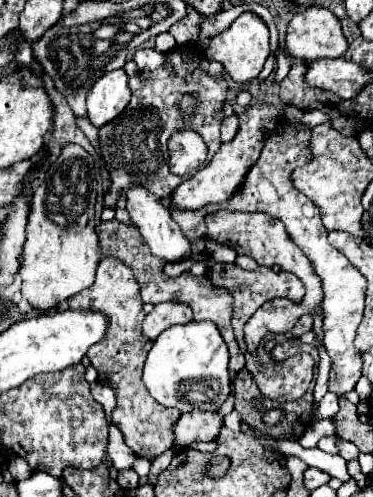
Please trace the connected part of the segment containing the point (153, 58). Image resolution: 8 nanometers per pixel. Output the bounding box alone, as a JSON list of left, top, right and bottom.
[132,48,170,72]

